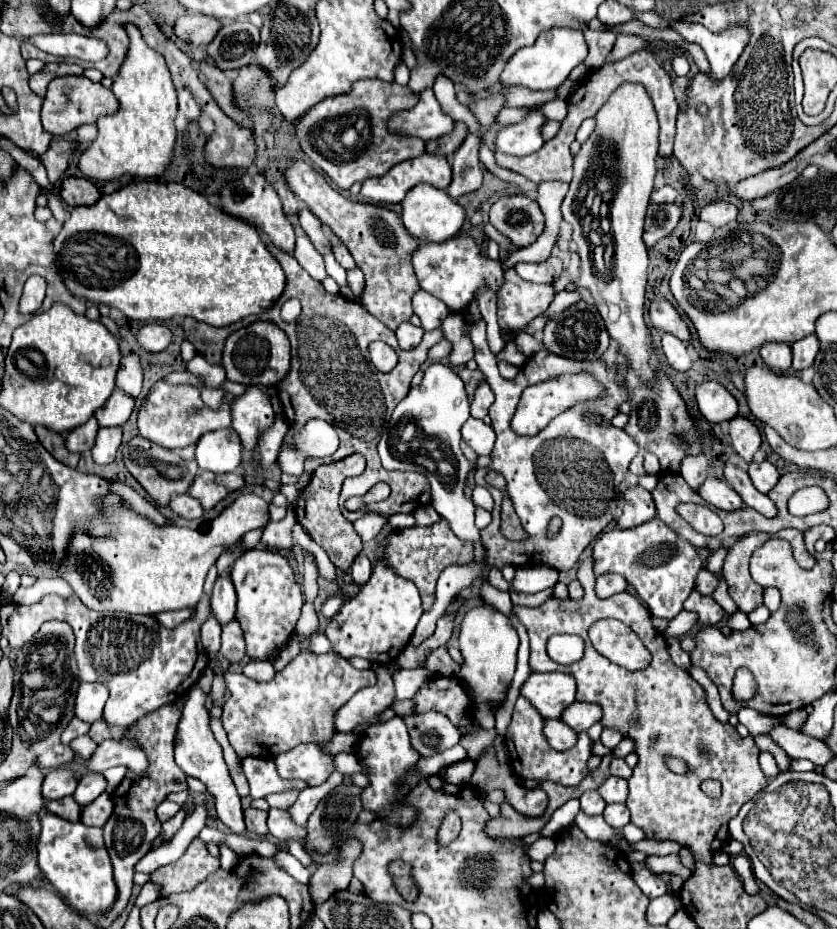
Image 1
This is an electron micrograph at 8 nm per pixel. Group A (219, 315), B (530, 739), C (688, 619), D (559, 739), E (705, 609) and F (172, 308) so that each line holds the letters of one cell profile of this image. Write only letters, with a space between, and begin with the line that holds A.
A F
B
C
D
E

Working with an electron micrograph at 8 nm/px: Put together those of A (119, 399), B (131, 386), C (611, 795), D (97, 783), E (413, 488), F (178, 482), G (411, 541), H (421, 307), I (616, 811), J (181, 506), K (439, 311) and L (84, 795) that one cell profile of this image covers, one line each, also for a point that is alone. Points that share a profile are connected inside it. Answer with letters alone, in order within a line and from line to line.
A
B
C
D L
E
F
G
H K
I
J

